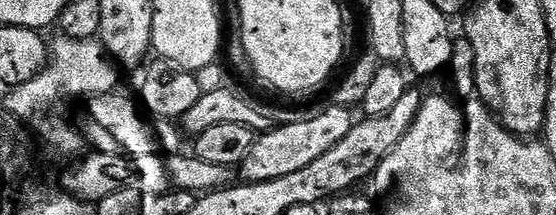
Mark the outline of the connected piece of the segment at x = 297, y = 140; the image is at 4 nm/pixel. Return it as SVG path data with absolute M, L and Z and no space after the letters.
M327 105L327 110L314 114L311 118L302 118L299 122L286 122L275 125L267 134L258 134L254 140L254 146L248 152L240 167L241 177L248 182L263 182L264 180L276 180L276 176L289 176L297 172L299 168L308 168L308 164L331 148L336 148L348 132L354 130L355 115L345 106Z

